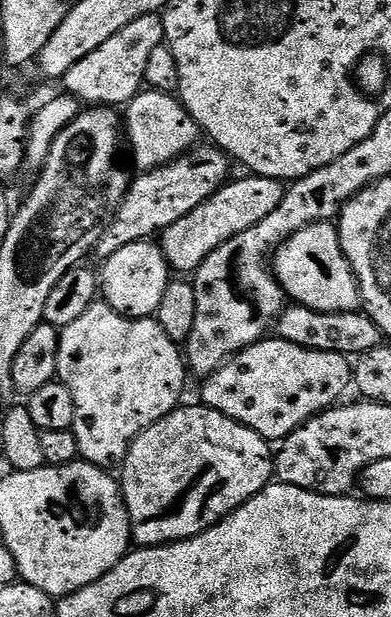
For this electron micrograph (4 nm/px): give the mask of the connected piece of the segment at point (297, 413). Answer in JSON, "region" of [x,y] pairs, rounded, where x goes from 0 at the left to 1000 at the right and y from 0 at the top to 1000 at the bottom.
{"region":[[[673,551],[578,582],[547,606],[524,608],[514,656],[542,661],[634,694],[645,694],[693,720],[719,718],[747,699],[811,677],[826,665],[847,663],[864,645],[900,626],[900,587],[887,575],[859,571],[790,567],[775,561],[744,561],[719,553]]]}

